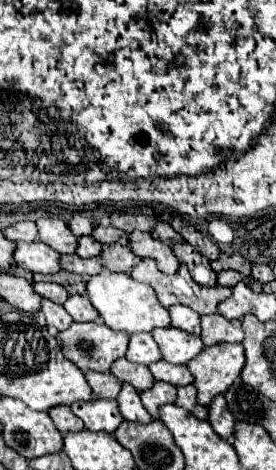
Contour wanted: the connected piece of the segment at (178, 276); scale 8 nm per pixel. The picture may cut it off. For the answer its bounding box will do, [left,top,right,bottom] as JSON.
[130,258,232,316]

